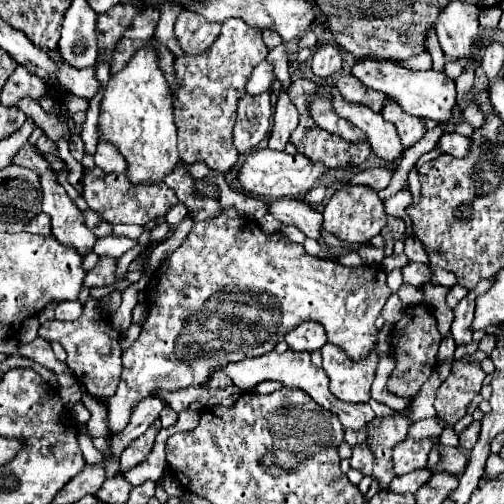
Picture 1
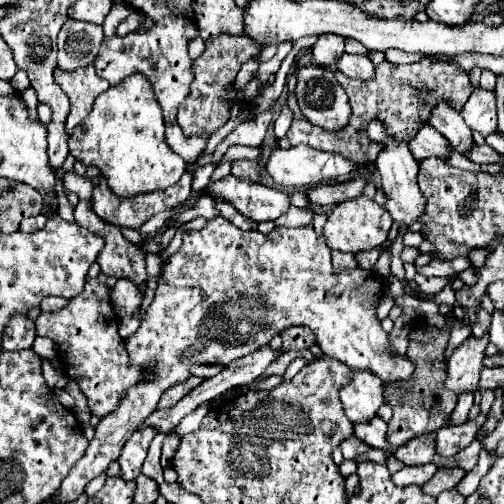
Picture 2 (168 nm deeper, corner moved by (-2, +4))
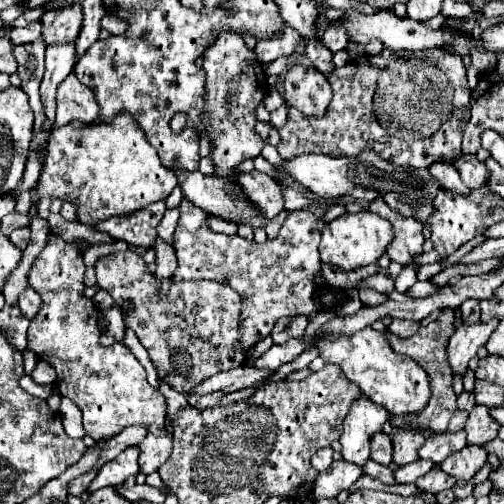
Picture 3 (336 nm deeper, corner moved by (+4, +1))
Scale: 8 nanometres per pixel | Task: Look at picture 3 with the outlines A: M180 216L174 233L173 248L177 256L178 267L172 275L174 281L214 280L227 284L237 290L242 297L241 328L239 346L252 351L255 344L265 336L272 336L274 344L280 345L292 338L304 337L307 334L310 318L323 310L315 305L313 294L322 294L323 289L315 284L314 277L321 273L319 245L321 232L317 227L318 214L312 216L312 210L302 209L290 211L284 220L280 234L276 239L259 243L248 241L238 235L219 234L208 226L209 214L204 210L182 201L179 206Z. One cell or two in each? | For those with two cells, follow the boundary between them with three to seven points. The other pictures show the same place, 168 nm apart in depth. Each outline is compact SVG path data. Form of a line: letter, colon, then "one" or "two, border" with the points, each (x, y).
A: two, border (309, 318), (304, 313), (283, 317), (270, 330), (270, 334)

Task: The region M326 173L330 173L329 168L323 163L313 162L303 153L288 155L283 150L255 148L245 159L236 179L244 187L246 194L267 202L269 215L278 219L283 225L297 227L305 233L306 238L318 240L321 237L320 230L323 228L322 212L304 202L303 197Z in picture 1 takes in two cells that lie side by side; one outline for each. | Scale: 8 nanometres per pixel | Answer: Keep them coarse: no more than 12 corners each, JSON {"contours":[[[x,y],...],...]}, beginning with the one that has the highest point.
{"contours":[[[255,148],[236,179],[265,202],[303,200],[329,168]],[[304,200],[267,201],[268,214],[318,240],[322,212]]]}

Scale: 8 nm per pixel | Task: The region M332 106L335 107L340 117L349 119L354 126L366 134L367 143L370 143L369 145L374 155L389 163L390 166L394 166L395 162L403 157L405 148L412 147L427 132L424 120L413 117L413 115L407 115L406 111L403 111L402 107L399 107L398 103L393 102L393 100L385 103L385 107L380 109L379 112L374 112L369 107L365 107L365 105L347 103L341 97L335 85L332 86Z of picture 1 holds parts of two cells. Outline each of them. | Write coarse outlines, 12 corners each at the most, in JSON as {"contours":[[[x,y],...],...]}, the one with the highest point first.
{"contours":[[[332,86],[332,106],[366,134],[374,155],[394,166],[404,146],[393,123],[347,103]],[[393,100],[380,112],[393,123],[404,148],[426,135],[424,120]]]}

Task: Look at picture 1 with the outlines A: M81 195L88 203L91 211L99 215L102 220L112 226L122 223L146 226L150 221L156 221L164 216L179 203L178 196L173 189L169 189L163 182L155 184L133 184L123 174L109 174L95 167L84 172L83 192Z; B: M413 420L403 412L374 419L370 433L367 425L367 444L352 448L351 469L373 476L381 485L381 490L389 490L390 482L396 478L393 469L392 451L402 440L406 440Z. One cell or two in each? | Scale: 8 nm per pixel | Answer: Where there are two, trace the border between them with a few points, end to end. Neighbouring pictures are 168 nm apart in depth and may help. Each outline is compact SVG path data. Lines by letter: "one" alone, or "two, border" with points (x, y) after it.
A: one
B: two, border (366, 444), (371, 450), (373, 457), (373, 475)

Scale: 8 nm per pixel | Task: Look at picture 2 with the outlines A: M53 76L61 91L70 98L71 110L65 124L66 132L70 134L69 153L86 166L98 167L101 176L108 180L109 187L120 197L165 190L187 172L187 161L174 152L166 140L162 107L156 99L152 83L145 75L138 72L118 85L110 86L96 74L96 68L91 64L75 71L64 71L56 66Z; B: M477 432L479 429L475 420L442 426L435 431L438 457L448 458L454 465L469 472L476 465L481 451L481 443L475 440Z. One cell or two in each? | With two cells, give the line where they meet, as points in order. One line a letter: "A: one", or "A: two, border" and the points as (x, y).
A: two, border (111, 86), (94, 100), (89, 112), (71, 134)
B: two, border (474, 441), (460, 450), (452, 459)

